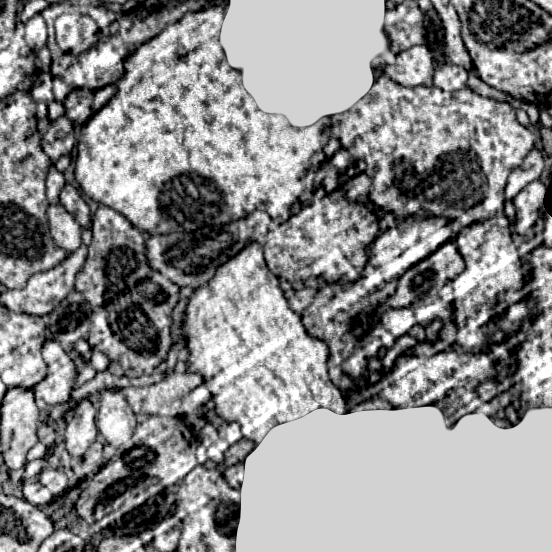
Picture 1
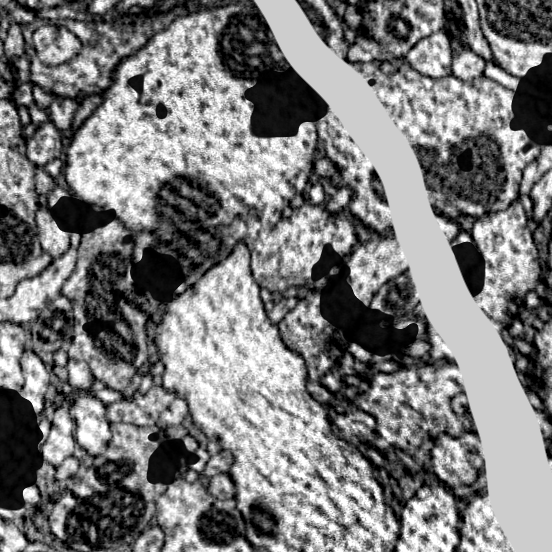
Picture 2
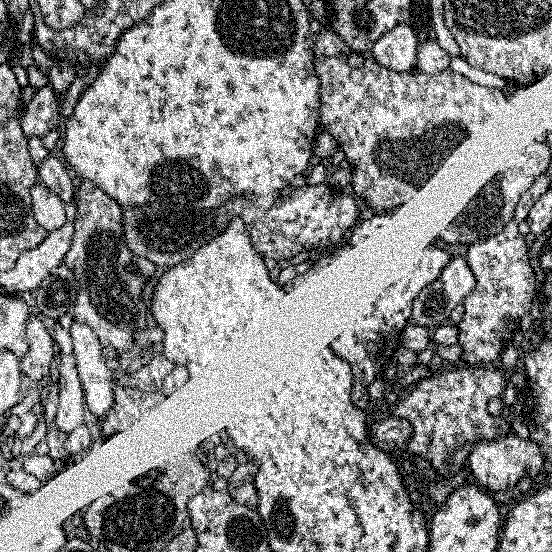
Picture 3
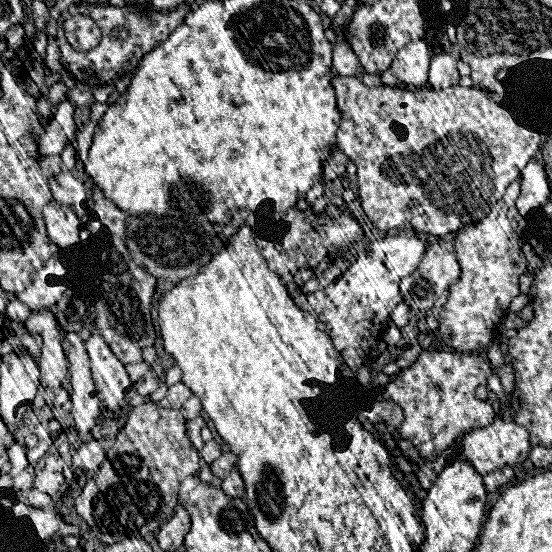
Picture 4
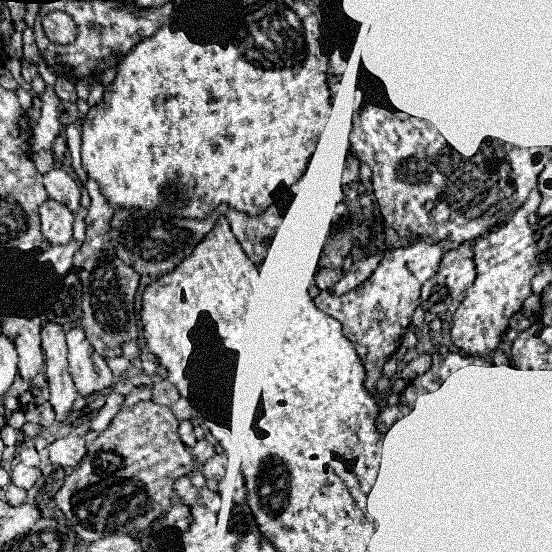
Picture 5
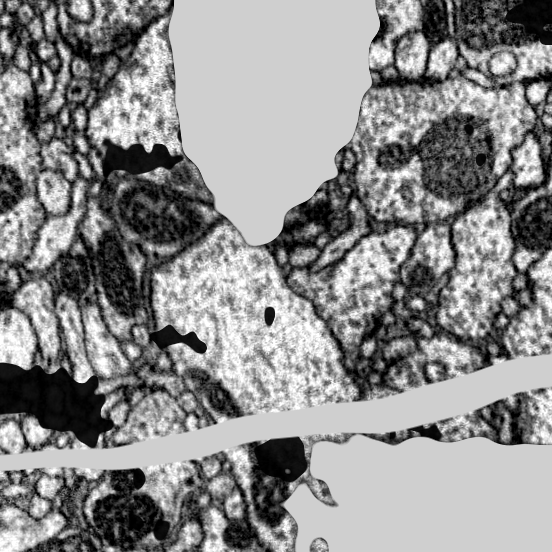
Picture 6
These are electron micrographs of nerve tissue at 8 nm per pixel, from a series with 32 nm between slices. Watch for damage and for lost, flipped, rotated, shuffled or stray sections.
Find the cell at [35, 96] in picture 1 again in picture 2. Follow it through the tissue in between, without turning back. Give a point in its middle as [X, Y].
[23, 99]

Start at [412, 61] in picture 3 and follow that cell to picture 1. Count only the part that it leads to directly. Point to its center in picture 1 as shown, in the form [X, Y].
[409, 69]

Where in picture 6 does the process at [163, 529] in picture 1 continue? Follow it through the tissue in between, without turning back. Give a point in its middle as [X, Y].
[191, 534]

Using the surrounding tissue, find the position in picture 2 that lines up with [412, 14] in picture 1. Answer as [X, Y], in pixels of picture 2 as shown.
[432, 3]

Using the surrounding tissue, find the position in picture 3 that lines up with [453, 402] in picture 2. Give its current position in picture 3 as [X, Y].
[490, 405]

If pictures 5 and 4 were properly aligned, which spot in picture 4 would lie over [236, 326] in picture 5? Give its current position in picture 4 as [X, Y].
[252, 330]

